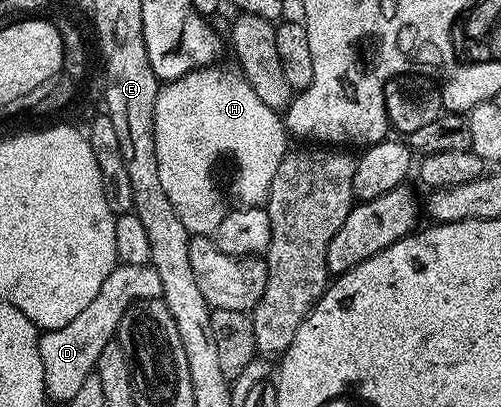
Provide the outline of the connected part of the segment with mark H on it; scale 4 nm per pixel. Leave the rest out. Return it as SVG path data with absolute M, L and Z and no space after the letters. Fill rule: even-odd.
M208 65L191 71L185 77L164 82L157 93L155 106L155 148L157 149L157 173L161 177L161 186L169 196L173 210L185 225L187 234L214 236L217 225L226 217L222 210L218 192L215 192L214 182L210 178L210 162L220 152L236 154L239 167L242 168L240 176L248 181L251 187L247 191L250 199L269 197L269 189L273 185L273 177L277 174L277 165L281 165L284 155L289 150L289 132L284 120L276 111L269 109L257 98L257 93L243 80L238 70L226 71L220 65Z

